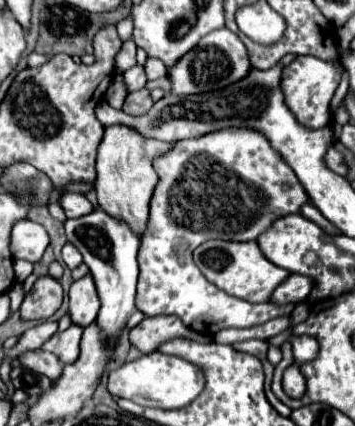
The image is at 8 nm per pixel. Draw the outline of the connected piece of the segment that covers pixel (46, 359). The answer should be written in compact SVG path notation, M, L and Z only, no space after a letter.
M35 349L35 351L25 351L19 355L17 359L23 367L33 369L37 373L47 375L51 381L57 381L57 377L61 375L63 365L59 363L59 359L53 353L47 353L43 349Z

